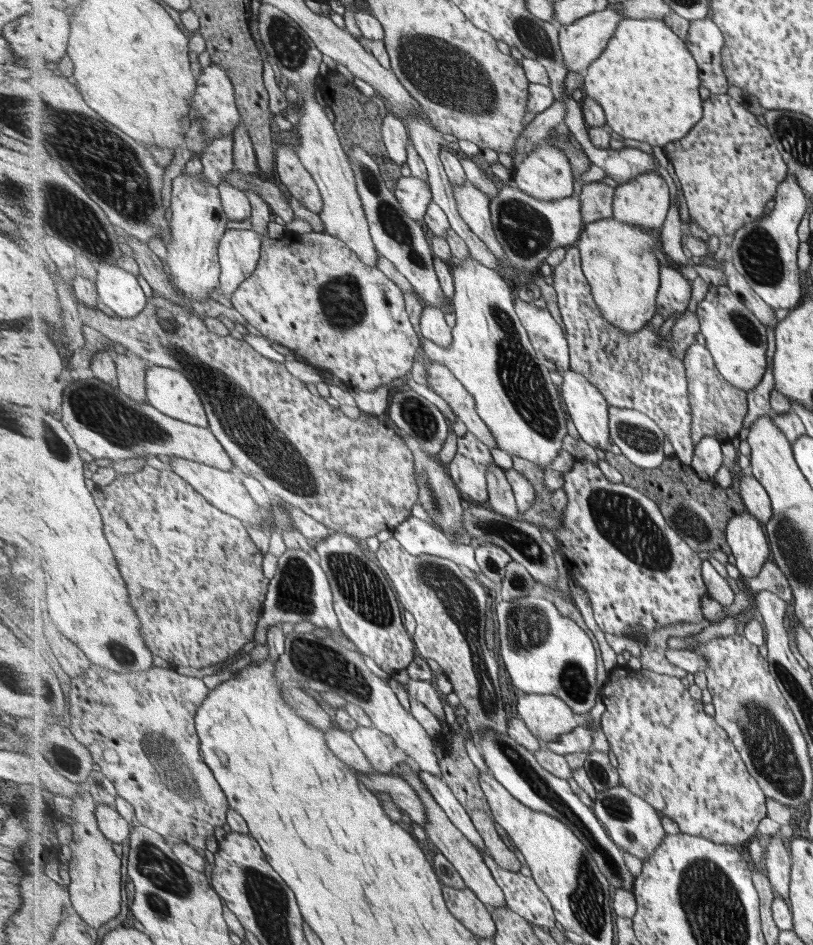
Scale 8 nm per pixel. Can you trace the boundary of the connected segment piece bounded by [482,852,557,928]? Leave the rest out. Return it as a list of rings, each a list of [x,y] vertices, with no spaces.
[[[483,853],[485,863],[505,893],[508,907],[518,912],[532,924],[553,928],[557,918],[553,906],[545,892],[533,878],[523,876],[521,872],[510,872],[495,862],[490,853]]]

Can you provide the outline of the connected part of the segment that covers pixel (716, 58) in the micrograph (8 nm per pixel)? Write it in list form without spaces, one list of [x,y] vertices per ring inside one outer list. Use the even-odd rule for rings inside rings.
[[[711,18],[693,20],[686,43],[698,60],[702,86],[713,94],[729,90],[725,68],[722,68],[722,48],[725,46],[722,28]]]

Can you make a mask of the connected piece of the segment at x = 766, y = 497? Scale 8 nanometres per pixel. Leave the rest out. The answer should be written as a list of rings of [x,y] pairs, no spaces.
[[[743,475],[736,482],[739,495],[745,501],[745,510],[767,524],[773,516],[772,500],[767,489],[753,475]]]

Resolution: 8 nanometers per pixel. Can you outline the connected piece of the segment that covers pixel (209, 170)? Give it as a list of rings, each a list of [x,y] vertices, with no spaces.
[[[234,136],[217,137],[211,140],[209,150],[203,154],[205,176],[215,186],[219,186],[224,178],[233,172],[234,165]]]

